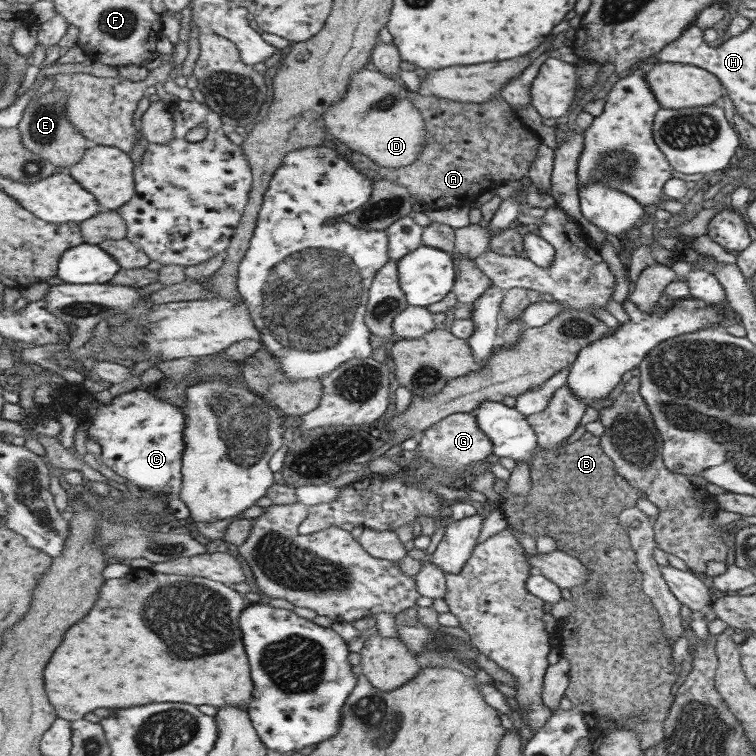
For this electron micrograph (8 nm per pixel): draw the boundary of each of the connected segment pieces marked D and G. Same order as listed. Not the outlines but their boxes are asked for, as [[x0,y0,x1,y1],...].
[[325,67,429,168],[417,412,495,470]]

